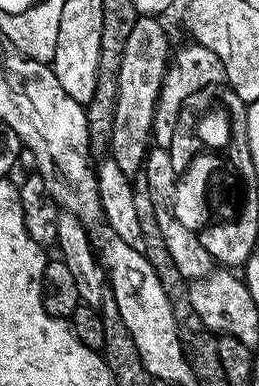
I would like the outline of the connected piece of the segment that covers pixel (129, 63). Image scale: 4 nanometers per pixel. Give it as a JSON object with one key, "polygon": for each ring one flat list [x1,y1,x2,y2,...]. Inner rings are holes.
{"polygon":[[137,16,134,31,130,31,130,40,127,41,126,51,122,54,122,71,118,71,118,95,110,156,129,179,143,170,144,159,153,144,152,124,155,119,156,103,165,70,170,62,168,37,158,22,160,21,155,16]]}

